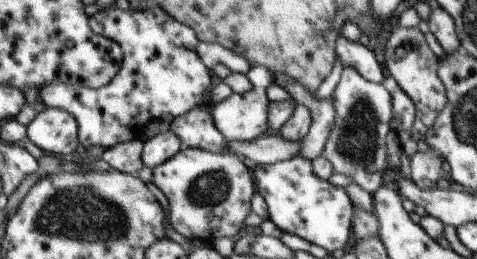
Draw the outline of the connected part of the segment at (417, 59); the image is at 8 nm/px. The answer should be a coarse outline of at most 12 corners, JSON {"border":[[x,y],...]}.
{"border":[[395,26],[384,68],[416,109],[417,143],[447,105],[439,58],[418,27]]}

